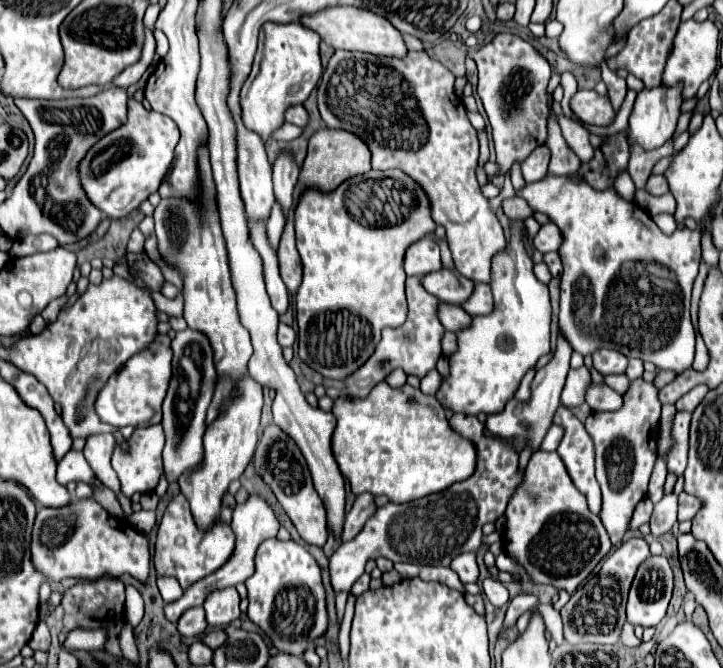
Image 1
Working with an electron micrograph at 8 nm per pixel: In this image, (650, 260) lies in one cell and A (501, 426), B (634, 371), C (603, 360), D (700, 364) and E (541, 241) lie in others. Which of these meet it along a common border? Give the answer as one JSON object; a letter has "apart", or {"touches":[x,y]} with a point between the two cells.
{"A":{"touches":[567,341]},"B":{"touches":[637,357]},"C":{"touches":[612,349]},"D":{"touches":[694,350]},"E":{"touches":[561,233]}}

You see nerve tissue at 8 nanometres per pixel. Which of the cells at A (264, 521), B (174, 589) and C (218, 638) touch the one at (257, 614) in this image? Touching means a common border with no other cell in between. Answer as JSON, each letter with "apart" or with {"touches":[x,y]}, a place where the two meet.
{"A":{"touches":[255,556]},"B":"apart","C":"apart"}

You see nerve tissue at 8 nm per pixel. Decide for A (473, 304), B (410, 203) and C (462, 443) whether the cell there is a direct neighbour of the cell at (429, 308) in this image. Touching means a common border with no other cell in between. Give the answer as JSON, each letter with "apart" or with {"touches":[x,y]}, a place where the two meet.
{"A":"apart","B":{"touches":[382,332]},"C":{"touches":[366,395]}}

